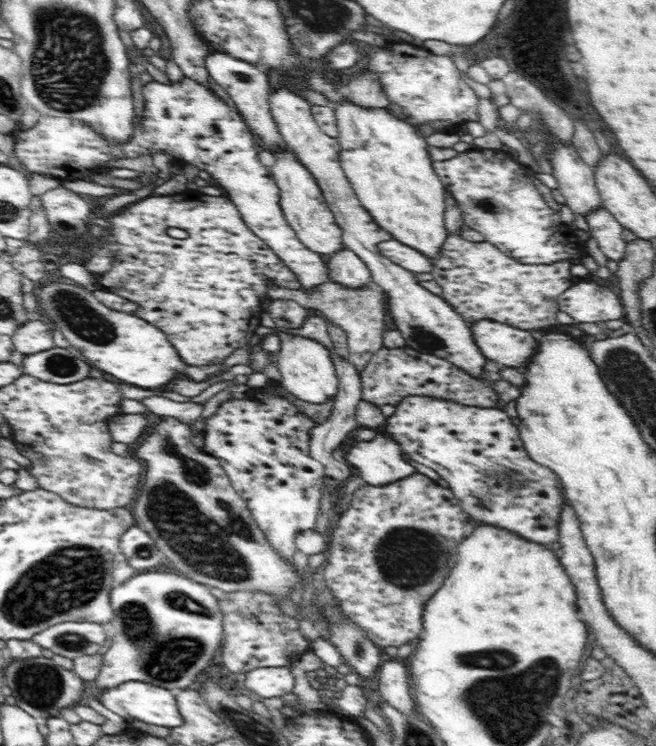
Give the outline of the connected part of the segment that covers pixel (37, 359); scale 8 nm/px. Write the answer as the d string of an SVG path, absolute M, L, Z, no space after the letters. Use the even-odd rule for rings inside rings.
M54 347L23 359L23 374L44 382L72 384L88 377L91 366L75 348Z

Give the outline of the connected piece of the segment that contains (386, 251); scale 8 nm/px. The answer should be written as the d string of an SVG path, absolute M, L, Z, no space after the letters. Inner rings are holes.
M387 240L377 244L378 250L382 256L394 261L394 264L416 272L431 272L434 262L419 254L417 250L398 242L398 240Z

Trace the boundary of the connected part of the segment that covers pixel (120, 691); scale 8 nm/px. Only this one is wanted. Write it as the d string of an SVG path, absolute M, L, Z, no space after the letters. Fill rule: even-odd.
M125 682L118 686L105 689L98 692L98 700L104 707L112 711L114 714L119 714L123 719L128 721L140 720L146 724L156 724L169 730L184 724L184 719L178 712L175 692L162 688L161 686L152 686L152 684L142 684L142 682Z

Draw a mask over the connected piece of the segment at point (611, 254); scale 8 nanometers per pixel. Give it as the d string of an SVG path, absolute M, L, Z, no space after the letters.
M605 208L592 210L586 218L591 236L596 238L600 250L610 260L620 262L625 258L625 241L622 238L623 227Z

